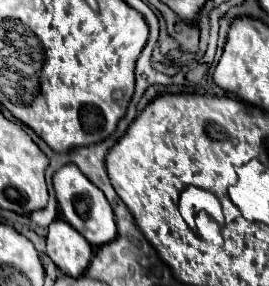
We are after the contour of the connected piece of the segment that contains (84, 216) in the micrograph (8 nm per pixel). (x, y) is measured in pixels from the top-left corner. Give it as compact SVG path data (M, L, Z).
M66 164L54 174L54 190L60 204L60 210L68 224L72 224L92 246L108 244L110 240L118 238L118 228L114 220L114 212L102 194L100 188L96 188L78 168L76 164Z

